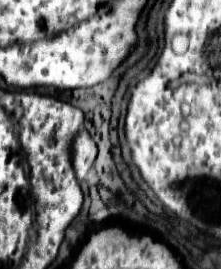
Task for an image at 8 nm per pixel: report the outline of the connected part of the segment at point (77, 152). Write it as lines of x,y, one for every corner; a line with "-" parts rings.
82,128
76,134
76,140
72,140
72,168
76,172
76,178
82,182
82,178
86,176
86,172
92,168
94,160
96,160
98,148
94,144
94,140
90,138
88,130

